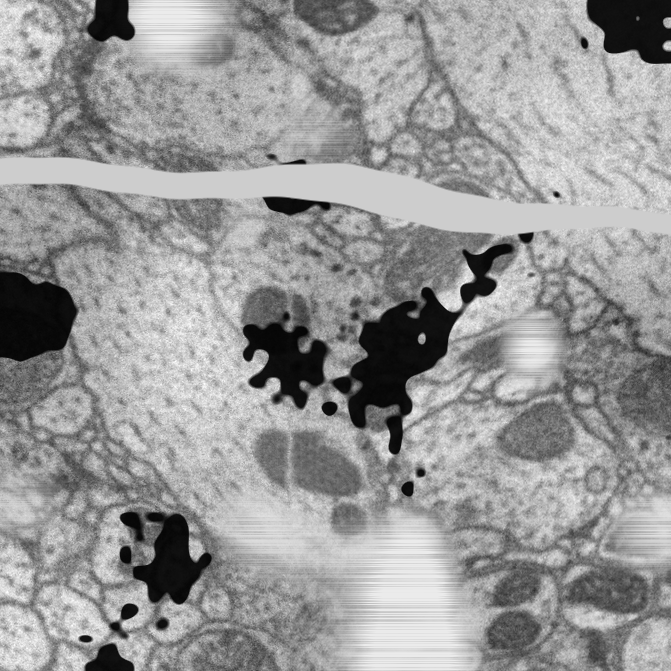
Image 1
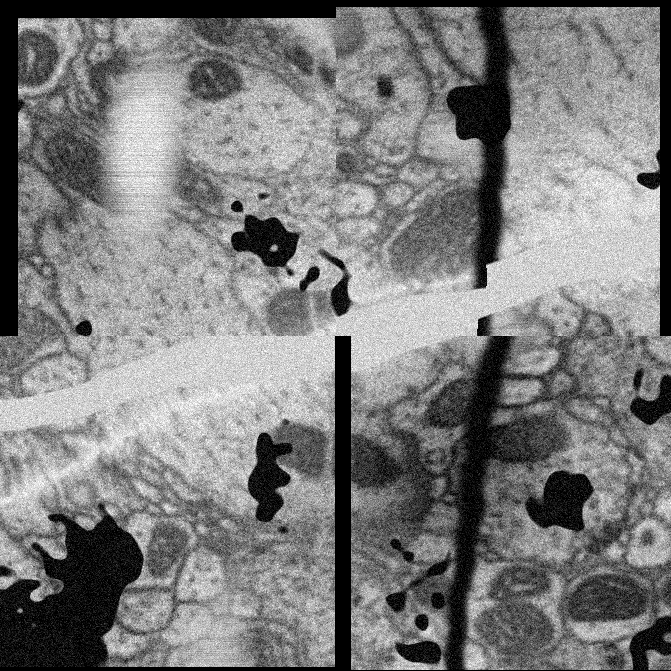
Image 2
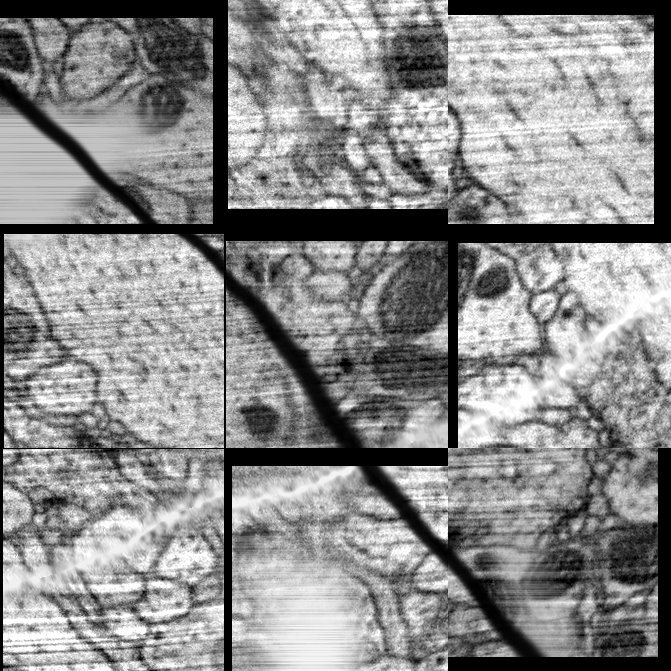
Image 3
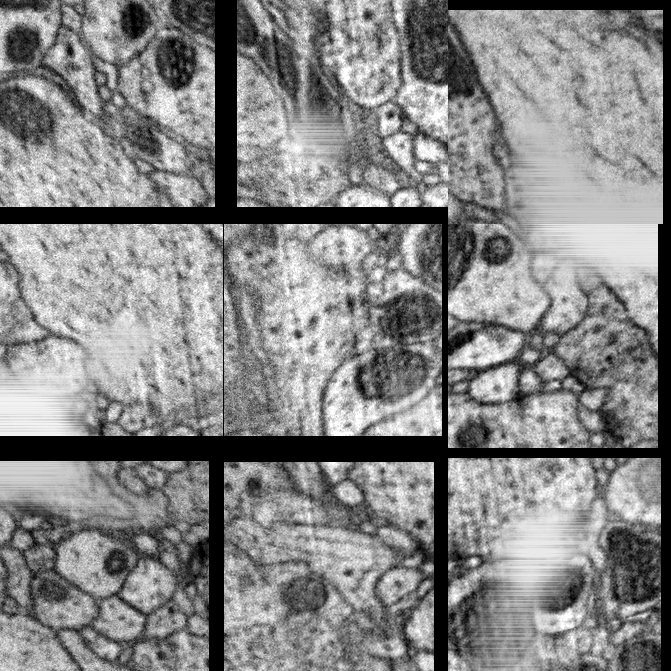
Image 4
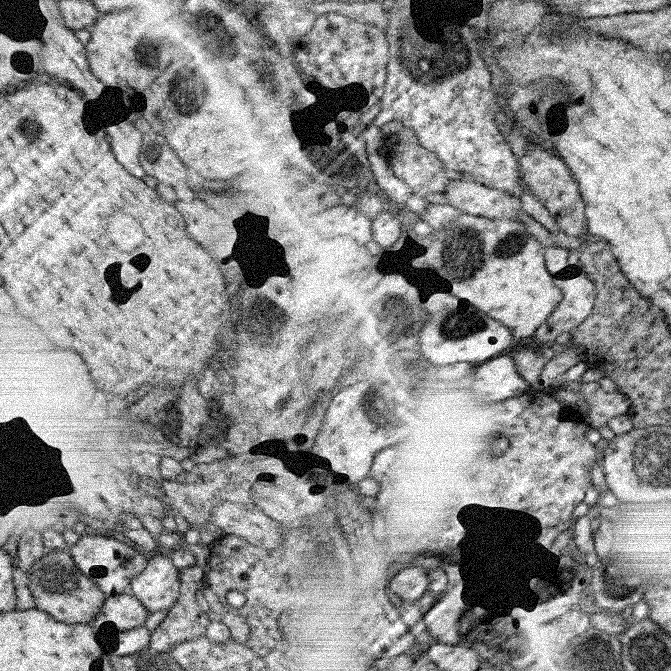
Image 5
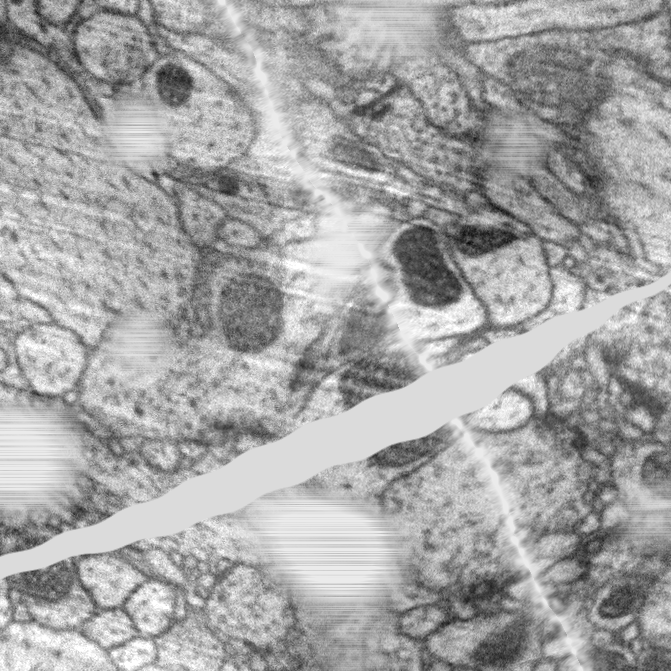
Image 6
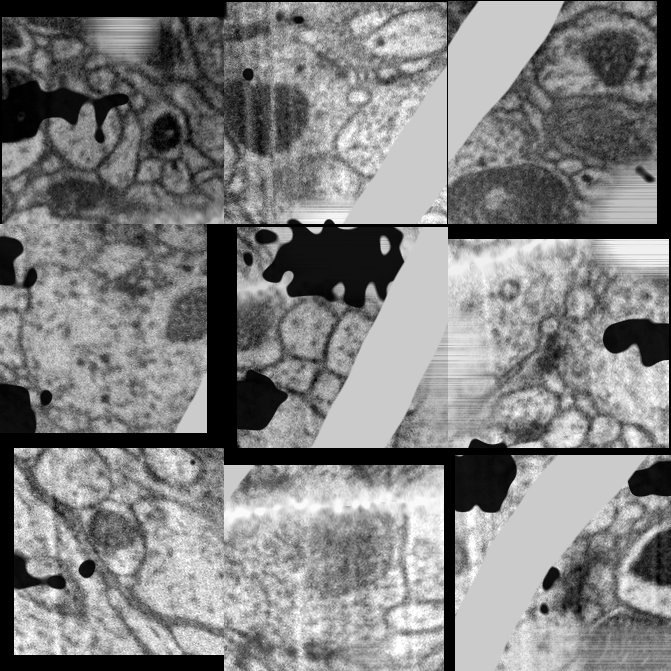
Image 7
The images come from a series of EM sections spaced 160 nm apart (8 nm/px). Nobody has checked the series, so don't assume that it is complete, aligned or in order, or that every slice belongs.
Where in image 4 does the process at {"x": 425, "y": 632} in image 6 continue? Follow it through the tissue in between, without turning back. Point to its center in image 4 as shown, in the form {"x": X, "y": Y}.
{"x": 399, "y": 583}

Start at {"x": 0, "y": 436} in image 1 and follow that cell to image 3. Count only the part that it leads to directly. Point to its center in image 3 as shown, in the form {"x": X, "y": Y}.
{"x": 71, "y": 461}

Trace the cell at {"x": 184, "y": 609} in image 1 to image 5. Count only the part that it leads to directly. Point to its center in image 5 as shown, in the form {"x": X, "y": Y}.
{"x": 120, "y": 613}

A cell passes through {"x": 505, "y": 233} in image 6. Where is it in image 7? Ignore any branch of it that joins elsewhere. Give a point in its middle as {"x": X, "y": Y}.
{"x": 85, "y": 127}

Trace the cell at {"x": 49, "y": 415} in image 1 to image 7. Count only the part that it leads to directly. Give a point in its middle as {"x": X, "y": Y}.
{"x": 0, "y": 339}

